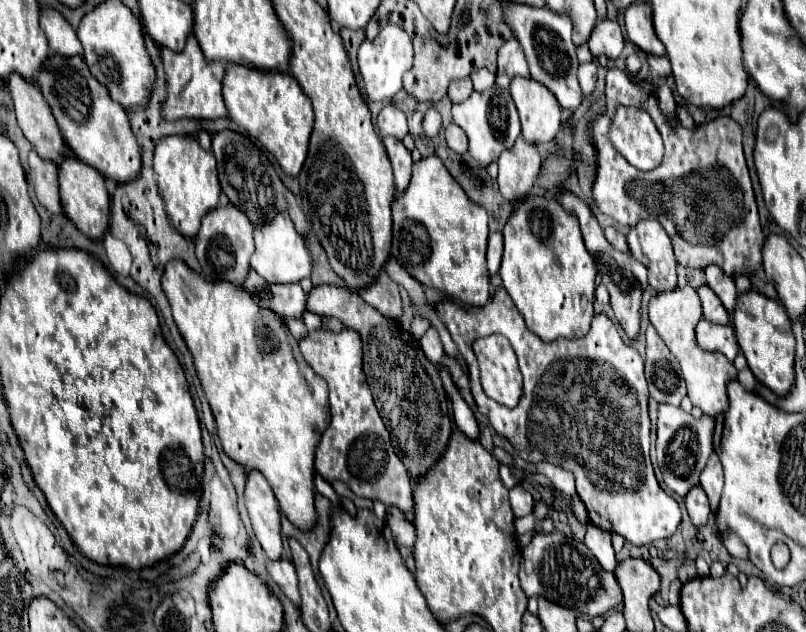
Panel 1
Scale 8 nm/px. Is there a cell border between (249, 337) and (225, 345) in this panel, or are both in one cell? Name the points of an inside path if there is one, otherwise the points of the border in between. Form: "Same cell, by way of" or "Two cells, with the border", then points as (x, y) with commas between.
Same cell, by way of (246, 333)

